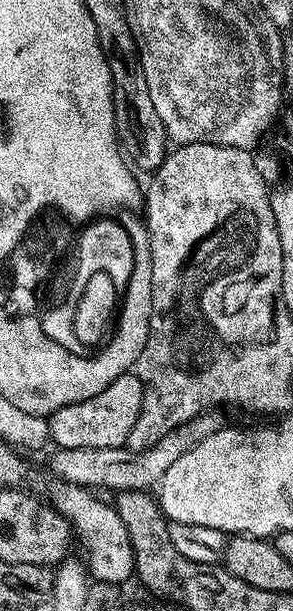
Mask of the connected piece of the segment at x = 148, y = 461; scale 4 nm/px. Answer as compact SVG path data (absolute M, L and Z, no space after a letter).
M215 410L206 411L203 415L194 417L186 421L178 429L166 433L162 441L155 443L153 447L147 447L145 451L129 451L127 446L107 447L106 449L60 449L55 453L52 459L52 471L57 475L57 480L73 483L76 487L87 487L97 489L96 487L106 487L111 493L121 491L143 491L153 488L163 479L166 469L182 457L198 441L206 441L210 433L220 430L222 420L216 416Z

